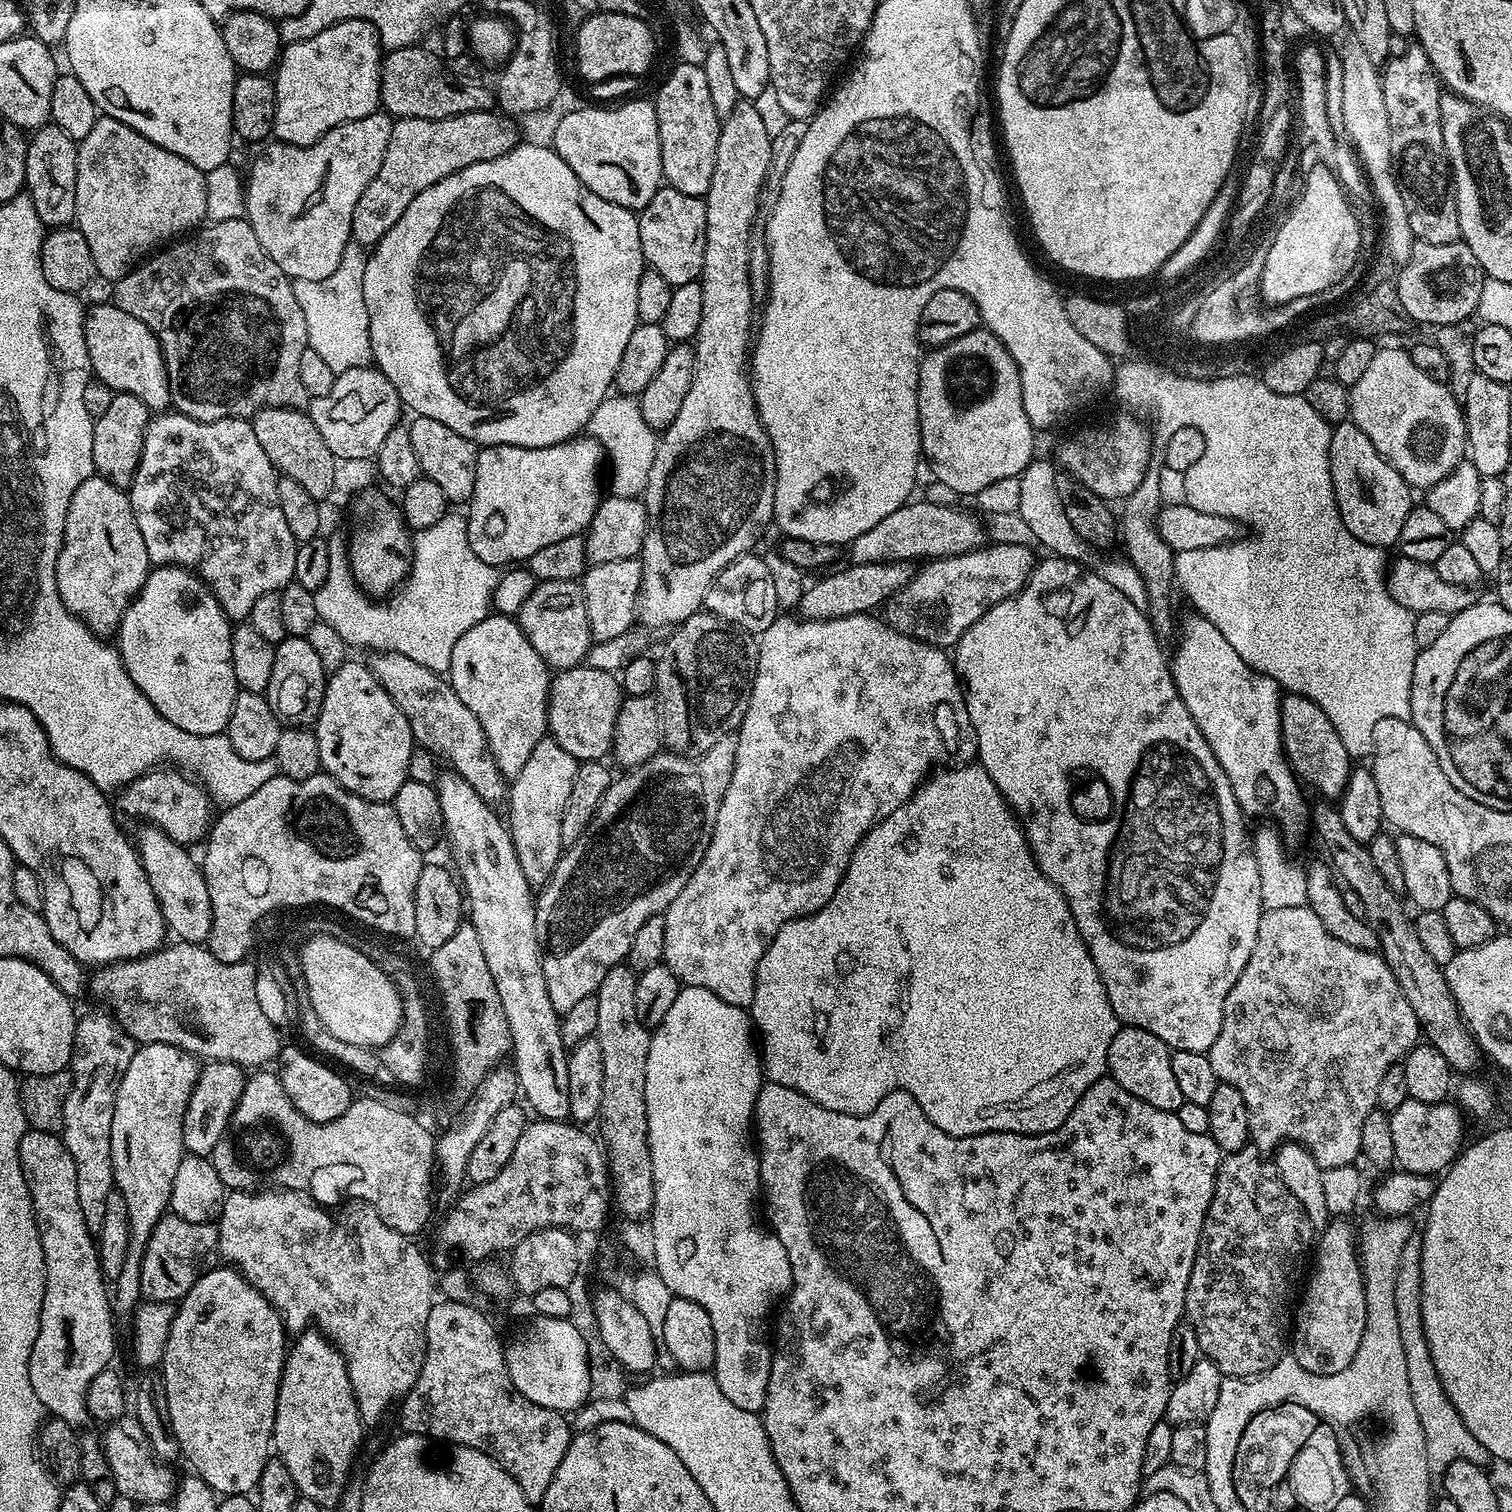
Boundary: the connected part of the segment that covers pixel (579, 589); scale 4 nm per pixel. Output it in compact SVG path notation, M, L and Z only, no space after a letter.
M566 580L564 582L539 581L536 588L522 602L522 610L518 613L518 623L526 634L530 646L538 650L538 654L544 659L545 664L552 670L563 670L566 668L578 668L585 663L588 651L594 647L592 631L590 630L590 618L586 618L586 598L584 597L583 583Z

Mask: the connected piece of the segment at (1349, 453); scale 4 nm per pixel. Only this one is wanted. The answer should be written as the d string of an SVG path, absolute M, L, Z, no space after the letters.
M1351 422L1333 427L1328 461L1338 510L1346 530L1350 530L1354 538L1379 548L1395 545L1414 507L1413 489L1404 481L1402 474L1394 470L1389 460L1385 460L1362 429Z

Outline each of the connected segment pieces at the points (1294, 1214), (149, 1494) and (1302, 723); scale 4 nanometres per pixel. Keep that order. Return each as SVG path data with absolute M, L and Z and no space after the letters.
M1249 1146L1237 1152L1229 1152L1221 1159L1218 1174L1216 1175L1214 1194L1202 1226L1200 1245L1194 1258L1190 1282L1186 1286L1184 1316L1187 1323L1194 1326L1194 1334L1198 1334L1198 1346L1203 1359L1214 1362L1214 1366L1218 1366L1218 1370L1224 1377L1251 1378L1257 1376L1266 1370L1270 1370L1270 1366L1274 1366L1274 1362L1278 1362L1281 1356L1285 1355L1286 1345L1290 1340L1290 1329L1294 1324L1294 1305L1297 1303L1298 1289L1302 1284L1300 1271L1304 1268L1304 1259L1307 1256L1309 1259L1314 1248L1314 1236L1312 1240L1312 1235L1314 1235L1314 1229L1310 1218L1306 1218L1306 1210L1302 1206L1302 1202L1298 1202L1298 1198L1294 1198L1294 1194L1290 1194L1290 1190L1286 1190L1286 1182L1282 1182L1275 1163L1265 1153L1255 1146Z
M125 1414L103 1429L102 1447L117 1493L137 1504L167 1504L175 1497L178 1476L167 1463L156 1459L135 1415Z
M1288 694L1281 699L1280 717L1282 718L1282 738L1284 739L1284 755L1292 771L1305 785L1308 784L1321 792L1323 799L1335 801L1346 790L1346 782L1354 767L1353 757L1349 756L1346 746L1342 746L1342 738L1338 738L1338 730L1334 730L1334 722L1326 718L1322 706L1305 696Z

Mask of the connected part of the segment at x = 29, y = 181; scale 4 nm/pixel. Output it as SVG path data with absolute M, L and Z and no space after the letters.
M51 122L43 128L35 129L28 140L24 175L26 195L32 199L34 210L38 210L40 221L49 229L63 228L76 219L77 147L77 141L70 139L62 129Z

